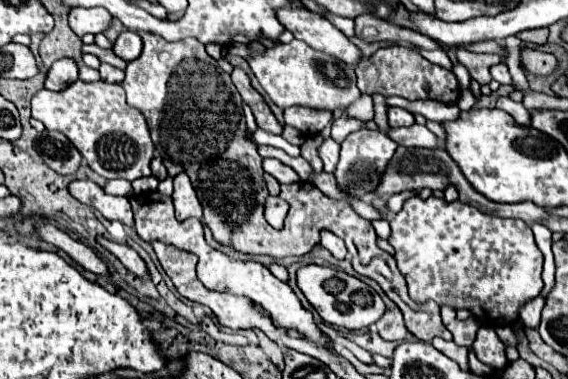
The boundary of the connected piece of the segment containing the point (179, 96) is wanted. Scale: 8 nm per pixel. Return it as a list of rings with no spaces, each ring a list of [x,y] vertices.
[[[136,33],[142,37],[144,49],[134,63],[128,63],[124,87],[128,105],[138,107],[144,113],[158,153],[182,165],[192,183],[232,183],[232,189],[228,191],[196,189],[202,199],[206,225],[218,243],[234,247],[240,253],[282,259],[288,255],[306,255],[320,243],[322,229],[332,231],[346,241],[354,271],[374,279],[400,307],[404,323],[414,337],[426,343],[434,337],[446,341],[452,339],[452,333],[442,323],[440,305],[434,301],[418,303],[410,299],[406,281],[398,271],[394,257],[378,247],[372,223],[362,219],[346,199],[330,199],[314,185],[302,181],[282,185],[280,197],[288,201],[290,211],[284,227],[280,231],[272,229],[264,219],[264,199],[268,197],[268,191],[262,179],[262,157],[258,155],[258,145],[244,137],[246,121],[242,113],[242,97],[230,75],[218,67],[198,39],[166,41],[154,33]]]

